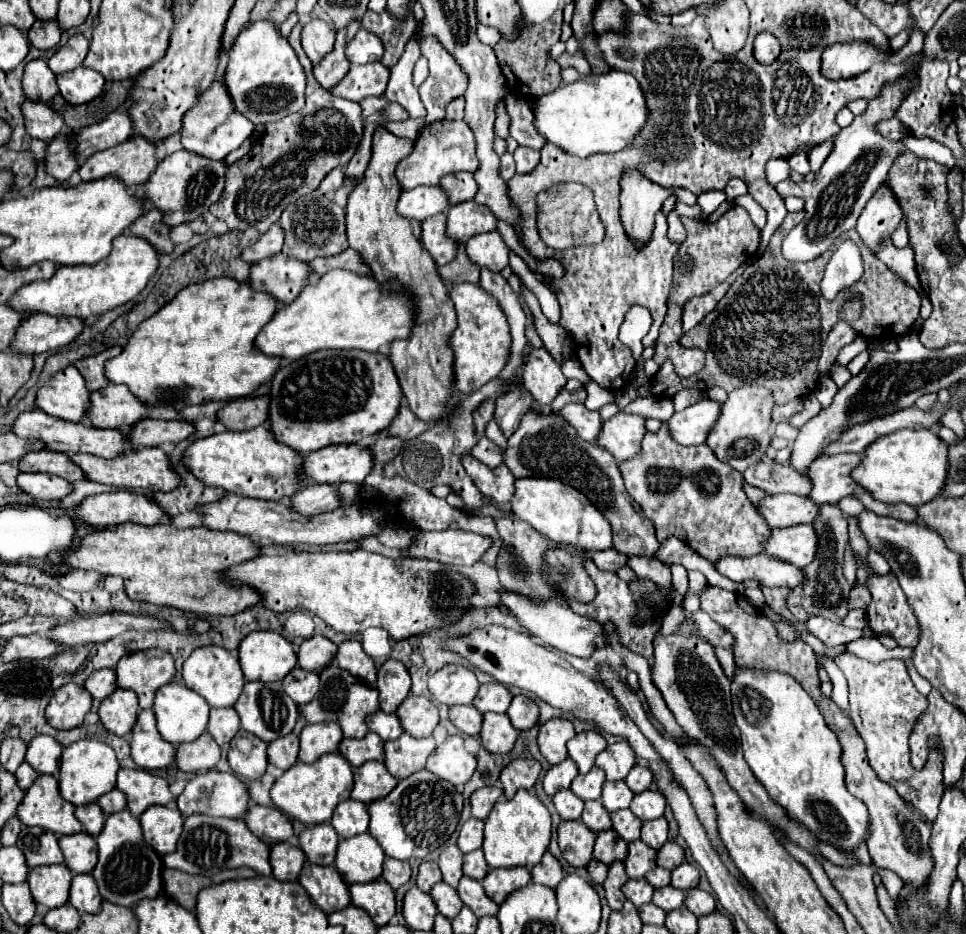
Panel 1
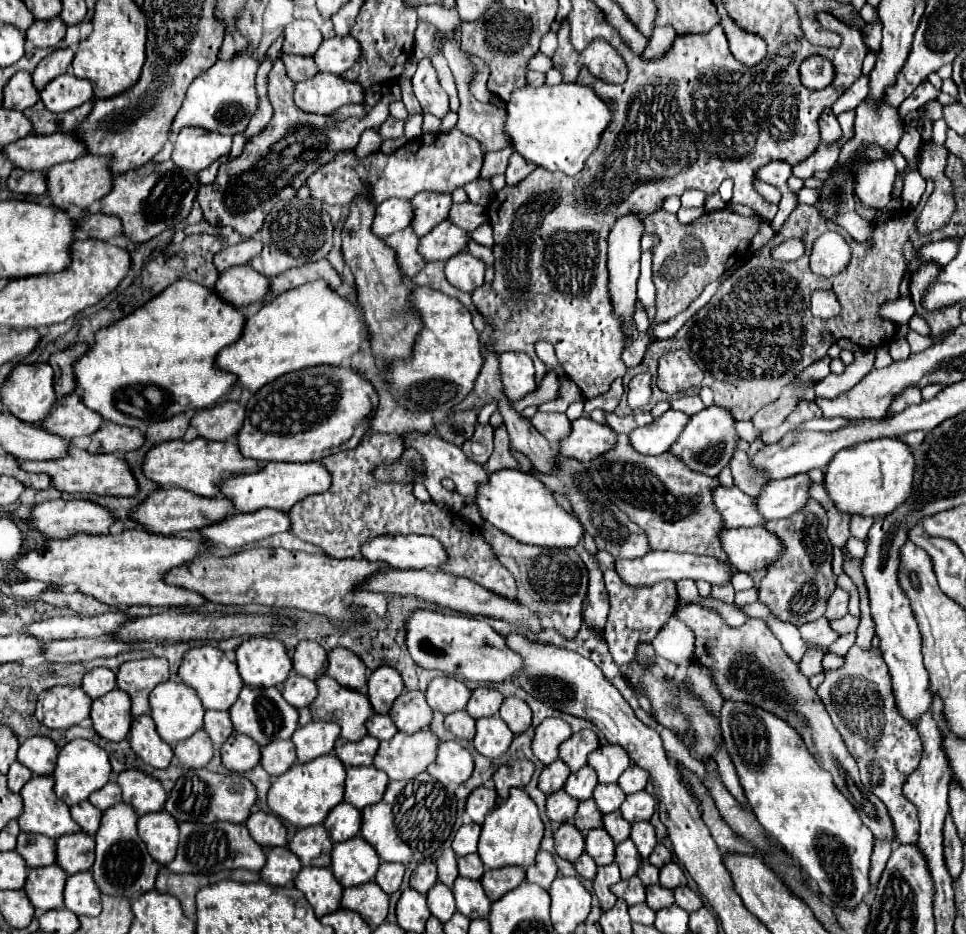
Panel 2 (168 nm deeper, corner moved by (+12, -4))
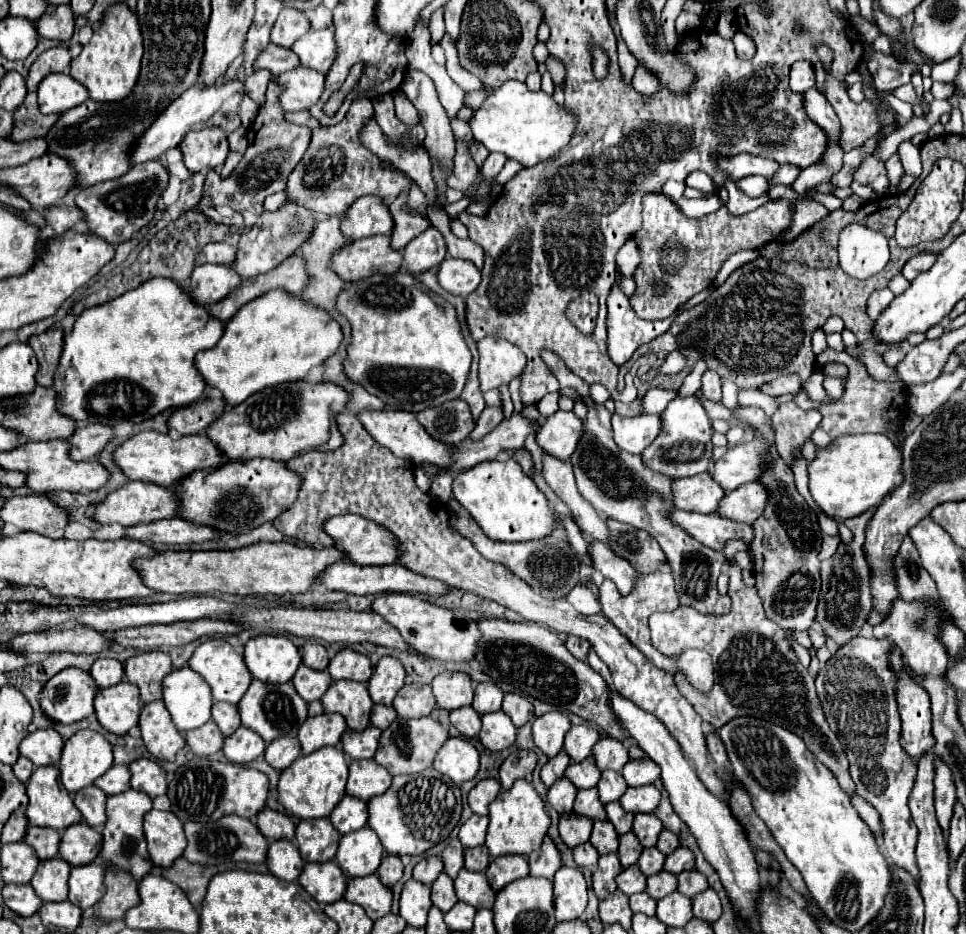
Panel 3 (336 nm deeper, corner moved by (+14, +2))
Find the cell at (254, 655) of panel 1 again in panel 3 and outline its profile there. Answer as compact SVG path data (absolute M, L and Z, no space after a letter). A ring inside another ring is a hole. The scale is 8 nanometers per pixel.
M258 635L248 639L244 661L254 679L262 683L286 683L294 677L302 657L286 635Z

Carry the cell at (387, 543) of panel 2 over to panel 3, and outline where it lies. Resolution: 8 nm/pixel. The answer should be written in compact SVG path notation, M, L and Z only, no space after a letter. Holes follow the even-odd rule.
M358 515L332 517L324 523L324 531L358 565L398 563L398 555L402 555L398 539L386 527L378 527L378 523L370 523Z

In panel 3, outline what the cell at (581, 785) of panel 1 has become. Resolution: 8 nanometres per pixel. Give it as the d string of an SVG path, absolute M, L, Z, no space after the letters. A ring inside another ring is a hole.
M588 757L580 763L570 763L566 769L566 777L576 785L576 789L592 789L600 779L600 771L594 763L594 757Z

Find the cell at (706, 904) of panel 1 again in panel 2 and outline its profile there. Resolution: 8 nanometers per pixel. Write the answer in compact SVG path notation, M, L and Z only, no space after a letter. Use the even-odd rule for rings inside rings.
M690 887L674 889L674 895L676 895L676 905L680 905L688 913L694 913L694 911L698 911L704 905L702 897L698 893L694 893Z

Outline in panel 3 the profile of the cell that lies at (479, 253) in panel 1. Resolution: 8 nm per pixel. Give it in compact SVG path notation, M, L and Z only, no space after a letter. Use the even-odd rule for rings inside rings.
M446 257L442 261L442 265L438 267L440 271L440 279L438 283L460 297L466 297L468 293L472 293L478 283L480 283L480 271L474 267L474 263L466 263L462 259L454 259L454 257Z

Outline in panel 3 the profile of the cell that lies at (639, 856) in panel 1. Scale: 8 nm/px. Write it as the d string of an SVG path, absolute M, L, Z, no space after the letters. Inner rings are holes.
M628 831L628 833L620 835L618 857L620 857L620 863L622 863L622 867L624 867L624 869L626 869L626 867L630 867L630 865L634 865L634 863L638 861L640 853L642 853L642 845L640 845L638 837L636 837L632 831Z

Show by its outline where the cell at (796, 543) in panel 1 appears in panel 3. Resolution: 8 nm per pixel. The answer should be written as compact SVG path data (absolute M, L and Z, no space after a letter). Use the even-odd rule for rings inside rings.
M674 509L670 519L684 527L688 535L698 539L702 545L710 549L724 549L730 539L742 539L748 545L752 543L752 525L748 523L734 523L732 519L722 519L720 515L704 515L694 511L680 511Z

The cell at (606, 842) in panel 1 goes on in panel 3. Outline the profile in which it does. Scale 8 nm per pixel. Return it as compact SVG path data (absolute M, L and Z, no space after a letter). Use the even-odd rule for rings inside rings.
M594 821L594 829L590 835L590 843L596 847L600 855L612 853L618 849L618 833L608 821Z

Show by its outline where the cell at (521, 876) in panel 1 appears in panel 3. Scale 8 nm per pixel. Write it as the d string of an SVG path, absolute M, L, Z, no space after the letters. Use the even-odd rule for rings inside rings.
M502 855L492 859L484 873L488 877L490 887L494 891L500 891L510 881L516 881L528 875L528 861L522 855Z

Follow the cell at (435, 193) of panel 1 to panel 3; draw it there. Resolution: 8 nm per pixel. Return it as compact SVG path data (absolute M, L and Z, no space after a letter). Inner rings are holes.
M362 197L350 205L346 219L342 221L342 233L348 239L362 239L370 235L390 235L394 219L388 209L388 201L382 197Z

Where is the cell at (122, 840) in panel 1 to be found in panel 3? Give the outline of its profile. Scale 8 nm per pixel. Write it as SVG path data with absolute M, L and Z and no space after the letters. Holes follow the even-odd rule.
M128 789L120 795L112 795L106 801L106 823L102 829L102 851L100 859L106 869L112 871L130 871L134 879L142 881L144 875L148 875L154 865L146 851L146 839L142 831L142 817L152 809L152 799L148 795L142 795L142 791Z

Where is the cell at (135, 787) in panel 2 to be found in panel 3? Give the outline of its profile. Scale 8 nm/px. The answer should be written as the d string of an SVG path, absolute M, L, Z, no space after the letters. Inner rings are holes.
M136 759L128 765L132 779L130 785L136 791L142 791L146 795L150 795L150 799L164 795L168 785L166 785L166 773L160 765L156 765L150 759Z

